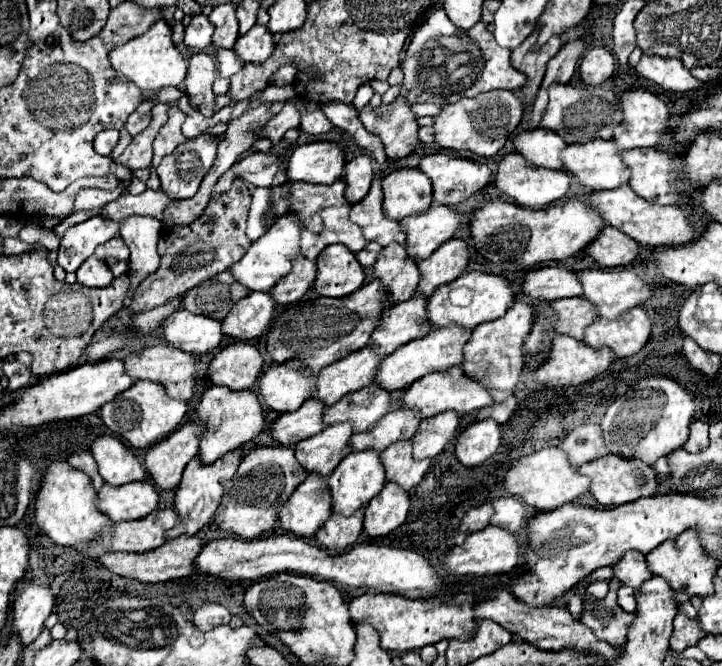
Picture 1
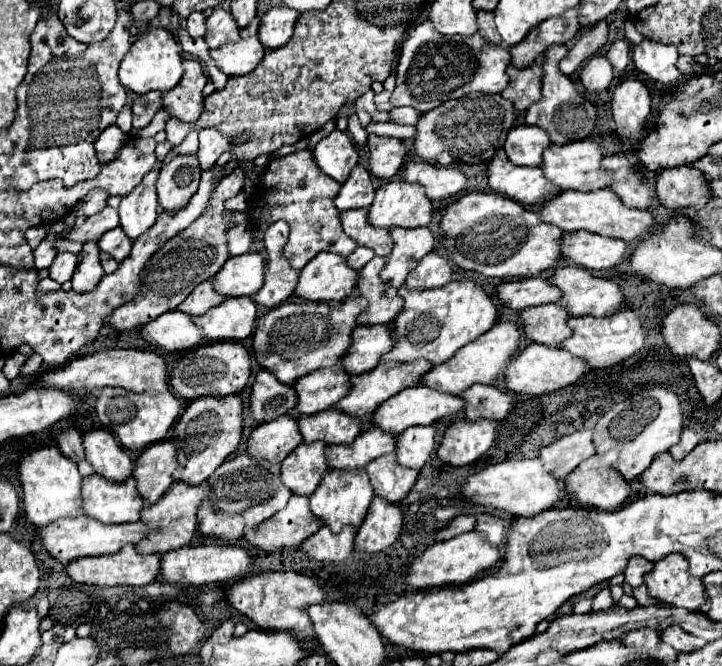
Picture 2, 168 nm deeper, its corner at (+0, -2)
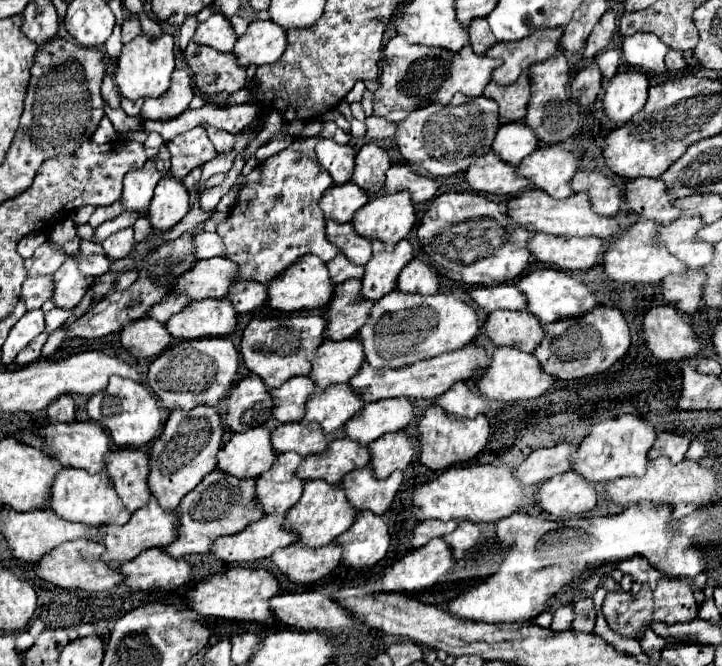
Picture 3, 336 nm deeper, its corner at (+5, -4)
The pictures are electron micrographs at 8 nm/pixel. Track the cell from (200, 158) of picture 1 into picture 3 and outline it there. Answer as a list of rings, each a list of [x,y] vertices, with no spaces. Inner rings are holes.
[[[169,172],[159,180],[155,188],[155,196],[149,204],[147,216],[151,220],[151,228],[159,232],[171,230],[185,214],[189,212],[189,192],[181,184],[181,180],[173,178]]]

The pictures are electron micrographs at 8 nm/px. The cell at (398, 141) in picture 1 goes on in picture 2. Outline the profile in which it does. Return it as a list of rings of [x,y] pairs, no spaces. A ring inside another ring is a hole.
[[[368,134],[368,148],[370,148],[370,172],[376,178],[390,180],[404,162],[406,156],[404,140]]]

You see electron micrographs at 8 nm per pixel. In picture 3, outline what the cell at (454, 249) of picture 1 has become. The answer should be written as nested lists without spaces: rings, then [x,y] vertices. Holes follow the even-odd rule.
[[[413,258],[397,278],[397,290],[401,292],[419,292],[419,294],[435,294],[439,288],[437,272],[425,262]]]

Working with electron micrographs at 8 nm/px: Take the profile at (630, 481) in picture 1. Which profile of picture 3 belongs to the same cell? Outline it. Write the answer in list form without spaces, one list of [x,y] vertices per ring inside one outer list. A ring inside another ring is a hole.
[[[573,470],[549,478],[535,494],[535,506],[553,514],[555,518],[585,514],[595,508],[595,504],[597,494],[593,484],[581,480],[581,476],[577,476]]]

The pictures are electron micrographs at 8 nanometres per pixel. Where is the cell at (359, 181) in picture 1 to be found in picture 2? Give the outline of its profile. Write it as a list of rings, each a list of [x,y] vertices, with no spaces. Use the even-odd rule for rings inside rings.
[[[356,166],[348,180],[342,184],[334,204],[338,210],[350,210],[350,208],[368,208],[374,200],[374,186],[370,172],[364,166]]]

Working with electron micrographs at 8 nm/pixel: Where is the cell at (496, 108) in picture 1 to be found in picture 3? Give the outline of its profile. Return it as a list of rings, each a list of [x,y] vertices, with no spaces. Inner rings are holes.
[[[485,96],[467,98],[459,106],[429,104],[413,110],[397,126],[395,144],[407,162],[423,166],[433,176],[451,176],[465,172],[473,160],[491,150],[491,142],[499,126],[501,120],[497,116],[497,104]]]

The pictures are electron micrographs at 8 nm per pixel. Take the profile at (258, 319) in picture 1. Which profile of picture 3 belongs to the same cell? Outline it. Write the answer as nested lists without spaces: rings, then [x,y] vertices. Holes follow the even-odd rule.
[[[227,298],[189,302],[185,312],[177,312],[165,322],[171,336],[179,340],[195,340],[207,336],[227,336],[235,330],[237,314]]]

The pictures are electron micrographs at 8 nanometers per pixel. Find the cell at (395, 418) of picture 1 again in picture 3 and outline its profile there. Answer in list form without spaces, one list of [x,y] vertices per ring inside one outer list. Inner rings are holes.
[[[339,438],[327,444],[321,454],[313,454],[301,462],[295,476],[303,482],[325,480],[337,484],[345,474],[369,464],[369,450],[349,438]]]

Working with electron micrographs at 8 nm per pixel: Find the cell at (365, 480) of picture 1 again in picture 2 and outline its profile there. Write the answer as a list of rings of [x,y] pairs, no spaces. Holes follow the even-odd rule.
[[[332,468],[324,474],[320,486],[310,496],[310,510],[318,518],[322,518],[326,526],[330,526],[332,530],[340,530],[346,524],[360,526],[368,512],[372,498],[374,498],[374,488],[370,486],[370,480],[364,468],[354,468],[354,470],[334,470]]]

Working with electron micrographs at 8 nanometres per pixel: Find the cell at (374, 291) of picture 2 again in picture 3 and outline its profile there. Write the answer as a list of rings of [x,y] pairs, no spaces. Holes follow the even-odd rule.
[[[347,280],[345,284],[337,284],[333,292],[333,300],[327,306],[327,324],[325,324],[325,340],[345,340],[351,338],[365,324],[369,310],[375,302],[361,300],[361,280]]]

